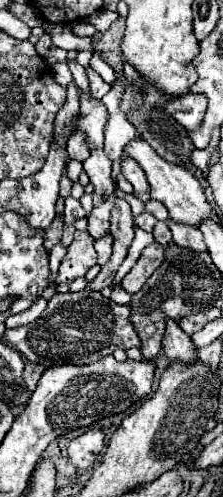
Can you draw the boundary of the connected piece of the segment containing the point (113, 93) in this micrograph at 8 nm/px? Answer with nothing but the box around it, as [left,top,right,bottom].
[101,81,137,161]

